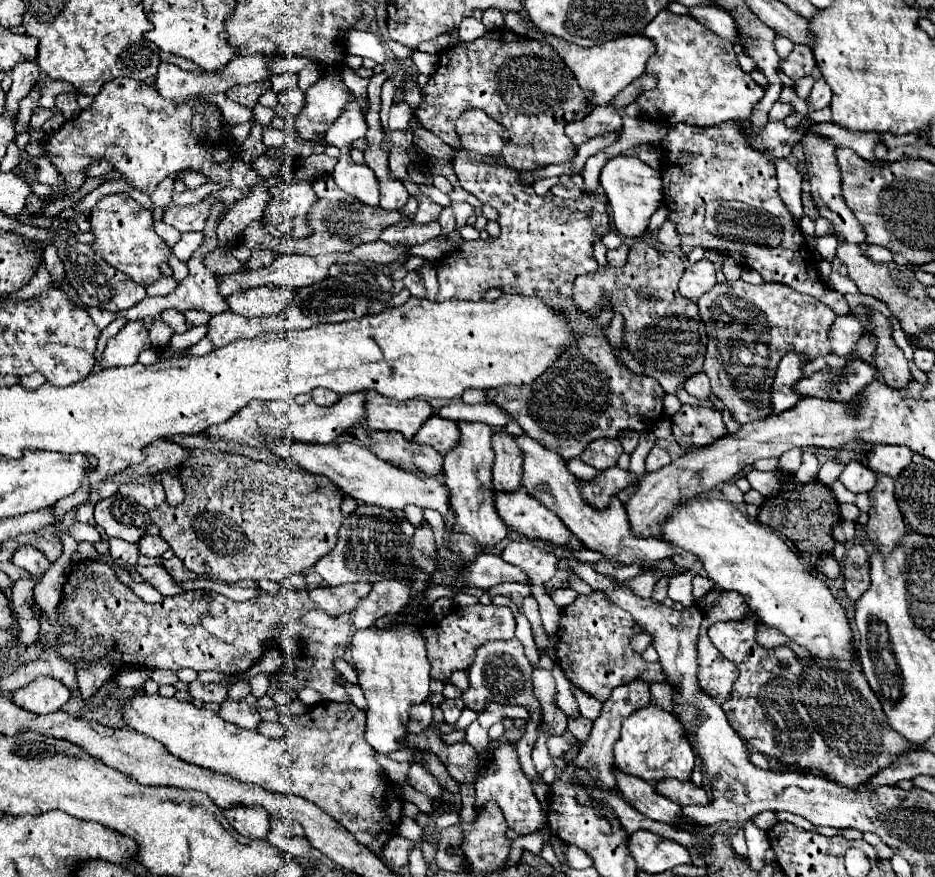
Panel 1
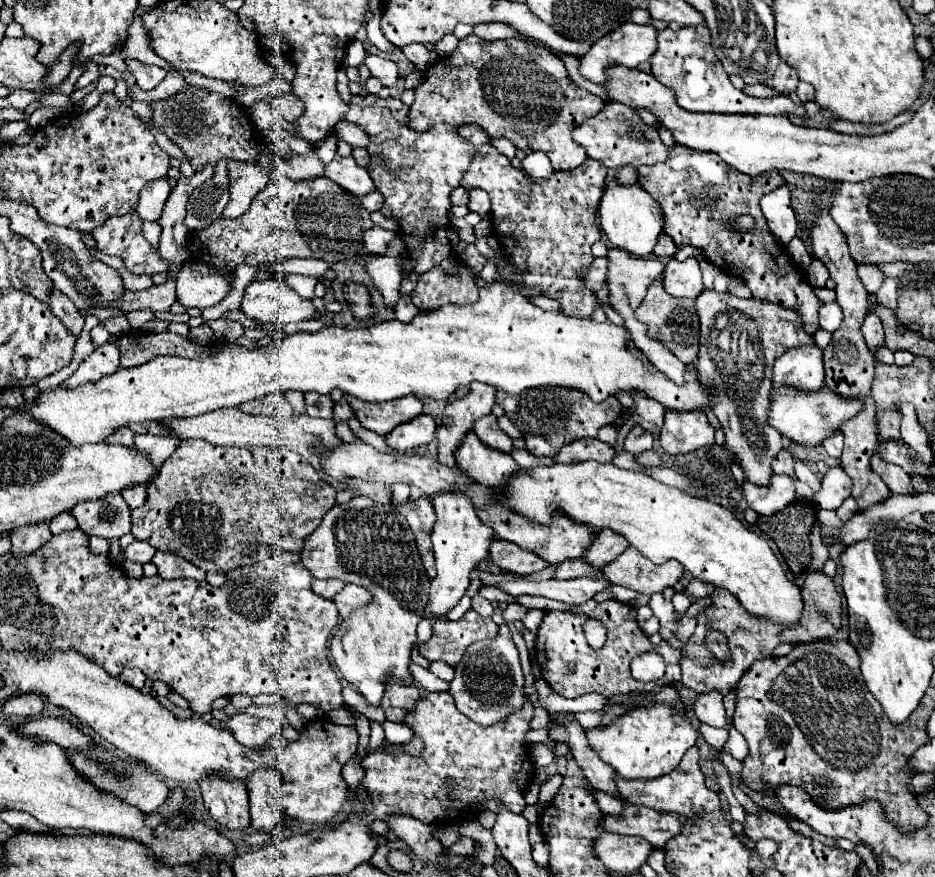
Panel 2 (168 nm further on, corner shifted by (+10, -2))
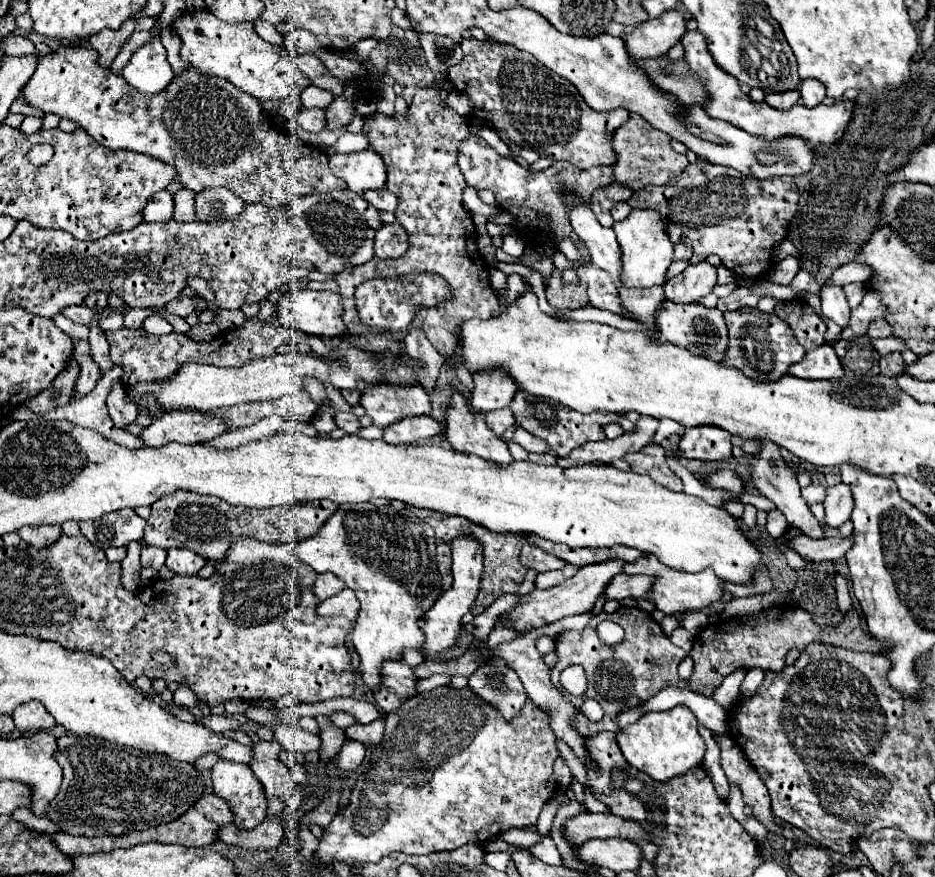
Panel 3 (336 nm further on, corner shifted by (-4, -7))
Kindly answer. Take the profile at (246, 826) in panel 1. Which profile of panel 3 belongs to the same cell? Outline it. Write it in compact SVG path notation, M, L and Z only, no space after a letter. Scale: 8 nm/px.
M218 759L212 767L214 793L234 809L234 825L240 829L254 829L266 817L266 797L262 783L244 763Z

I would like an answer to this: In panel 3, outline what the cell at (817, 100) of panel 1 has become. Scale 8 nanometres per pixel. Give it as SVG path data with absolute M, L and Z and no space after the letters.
M804 79L800 83L800 97L802 97L802 103L806 107L816 107L826 97L824 85L820 81L816 81L816 79Z

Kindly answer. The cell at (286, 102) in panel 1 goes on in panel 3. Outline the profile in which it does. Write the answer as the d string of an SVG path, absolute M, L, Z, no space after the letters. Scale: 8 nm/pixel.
M302 109L296 115L296 121L308 133L320 133L326 127L326 113L322 109Z

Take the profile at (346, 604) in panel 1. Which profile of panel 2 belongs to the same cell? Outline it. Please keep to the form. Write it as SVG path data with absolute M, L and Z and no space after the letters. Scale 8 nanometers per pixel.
M314 580L312 582L312 590L322 596L322 598L328 598L328 600L334 600L334 596L344 590L346 582L342 580Z

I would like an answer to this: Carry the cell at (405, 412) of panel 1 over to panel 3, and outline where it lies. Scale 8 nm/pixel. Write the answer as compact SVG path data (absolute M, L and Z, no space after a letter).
M368 385L360 397L360 405L366 409L366 415L374 419L374 425L380 429L414 415L428 415L432 411L430 397L424 387L416 385Z

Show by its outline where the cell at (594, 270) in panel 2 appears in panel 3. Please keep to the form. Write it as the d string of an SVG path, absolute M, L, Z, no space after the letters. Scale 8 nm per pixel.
M582 265L576 269L578 277L582 281L586 281L588 285L588 301L592 307L596 309L608 309L616 315L628 317L628 319L636 319L636 315L632 315L630 311L626 311L618 299L618 289L612 283L612 277L608 275L608 271L596 267L596 265Z

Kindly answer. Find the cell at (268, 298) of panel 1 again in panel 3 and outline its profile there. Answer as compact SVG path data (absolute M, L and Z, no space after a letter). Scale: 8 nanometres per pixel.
M290 291L286 293L278 303L278 319L284 327L308 333L308 335L320 335L320 337L338 337L346 335L346 323L342 321L342 301L340 295L334 291Z

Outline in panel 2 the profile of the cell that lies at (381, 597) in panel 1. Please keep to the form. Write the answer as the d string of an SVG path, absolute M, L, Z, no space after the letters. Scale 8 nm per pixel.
M348 584L346 590L342 590L342 594L338 594L338 598L334 598L334 602L338 606L340 616L348 618L354 610L368 606L372 602L372 594L366 588L362 588L362 586Z

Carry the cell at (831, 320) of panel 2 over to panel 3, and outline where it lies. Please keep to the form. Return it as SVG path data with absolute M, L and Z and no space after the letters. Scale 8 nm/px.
M824 283L820 287L820 301L822 301L822 313L832 319L834 323L838 323L840 327L848 325L848 315L850 315L850 307L846 301L846 295L842 291L840 285L832 285L832 283Z

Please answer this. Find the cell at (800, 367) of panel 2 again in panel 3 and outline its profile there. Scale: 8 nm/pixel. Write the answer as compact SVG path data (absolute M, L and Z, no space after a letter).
M822 345L808 351L800 363L788 369L788 373L800 379L838 379L844 371L832 345Z

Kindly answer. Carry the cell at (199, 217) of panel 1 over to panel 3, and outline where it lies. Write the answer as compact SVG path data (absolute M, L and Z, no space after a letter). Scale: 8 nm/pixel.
M206 189L196 195L196 219L212 221L212 219L232 219L232 215L240 215L244 201L228 189Z

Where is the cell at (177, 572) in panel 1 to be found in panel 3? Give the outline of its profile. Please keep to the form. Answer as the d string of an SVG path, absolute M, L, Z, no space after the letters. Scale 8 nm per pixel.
M168 549L166 567L178 575L194 575L206 565L206 561L188 549Z

